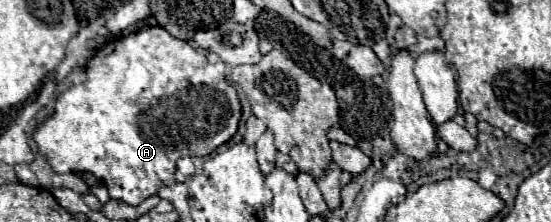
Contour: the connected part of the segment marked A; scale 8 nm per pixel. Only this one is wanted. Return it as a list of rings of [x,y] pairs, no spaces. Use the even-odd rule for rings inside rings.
[[[146,26],[123,38],[109,40],[87,62],[87,82],[65,90],[57,98],[53,114],[39,124],[35,132],[39,152],[55,172],[91,172],[107,186],[111,198],[137,206],[157,194],[161,186],[175,184],[175,164],[183,154],[207,156],[235,136],[241,120],[241,100],[237,90],[227,82],[225,70],[227,66],[223,62],[211,64],[203,50],[171,36],[161,26]]]

